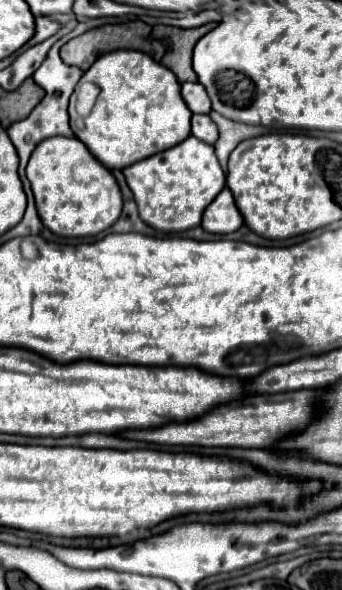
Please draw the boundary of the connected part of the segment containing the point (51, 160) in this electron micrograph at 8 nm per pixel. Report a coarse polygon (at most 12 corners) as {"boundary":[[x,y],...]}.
{"boundary":[[75,137],[27,165],[37,213],[61,237],[109,229],[115,177]]}

